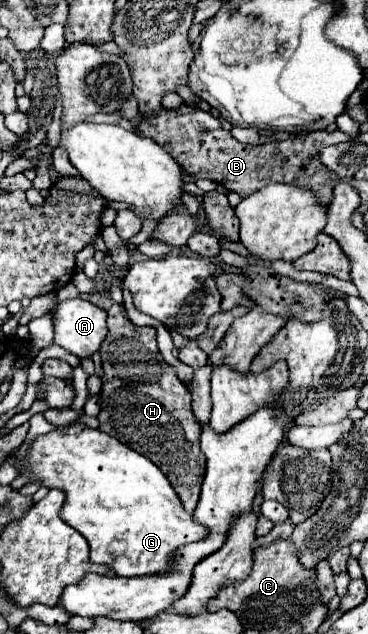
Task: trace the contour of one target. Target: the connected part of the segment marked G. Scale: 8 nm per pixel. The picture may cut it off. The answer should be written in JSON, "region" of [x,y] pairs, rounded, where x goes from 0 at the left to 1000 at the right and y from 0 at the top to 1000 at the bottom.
{"region":[[[217,664],[98,689],[49,743],[76,752],[76,762],[98,759],[179,778],[168,819],[234,847],[245,875],[266,875],[266,888],[299,888],[288,875],[310,875],[315,907],[440,904],[462,894],[473,866],[560,847],[560,834],[500,806],[457,756],[413,727]]]}

